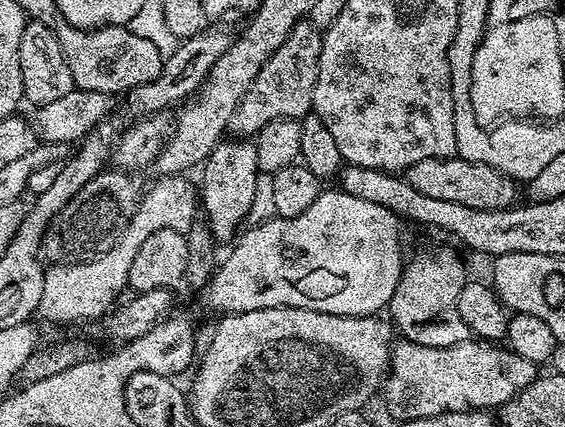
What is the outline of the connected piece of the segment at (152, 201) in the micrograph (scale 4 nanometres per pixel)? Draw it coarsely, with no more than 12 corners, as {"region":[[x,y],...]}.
{"region":[[163,175],[129,227],[90,263],[43,274],[38,316],[102,318],[128,288],[133,255],[153,231],[186,233],[197,189]]}

